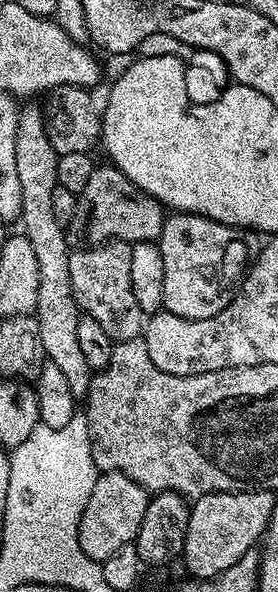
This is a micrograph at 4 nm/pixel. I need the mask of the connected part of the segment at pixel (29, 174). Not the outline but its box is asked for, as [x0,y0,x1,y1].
[16,103,92,399]

